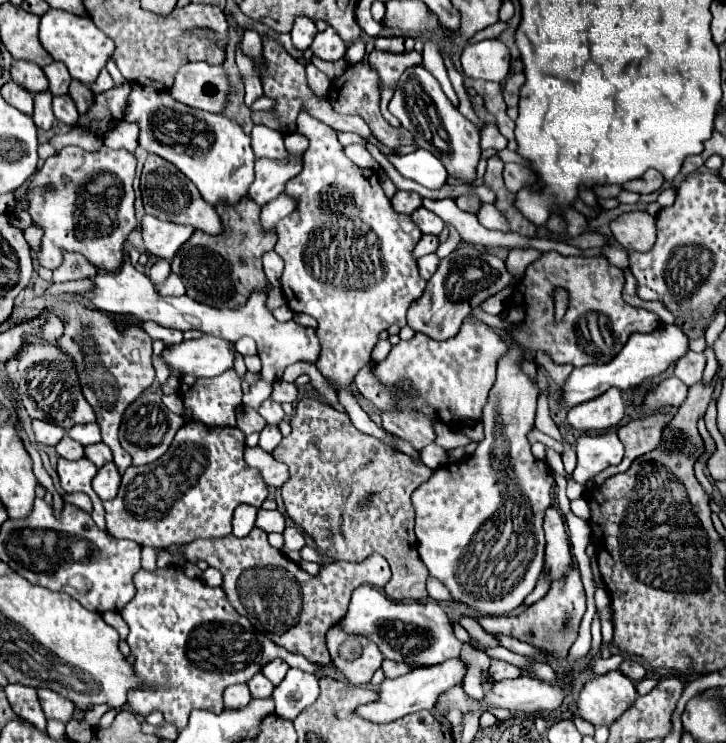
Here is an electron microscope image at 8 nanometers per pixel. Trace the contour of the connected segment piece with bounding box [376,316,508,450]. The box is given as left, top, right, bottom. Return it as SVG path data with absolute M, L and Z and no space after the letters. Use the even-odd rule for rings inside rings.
M466 316L460 332L448 340L432 340L430 336L416 332L410 342L396 344L388 358L378 364L376 376L386 386L398 386L400 378L412 380L414 390L420 398L414 398L414 408L418 412L402 412L402 414L388 414L382 412L382 426L384 430L408 440L414 450L422 450L434 440L432 420L454 422L460 418L474 418L482 416L482 408L488 402L488 392L496 382L496 368L498 360L508 354L508 344L502 340L500 334L490 330L484 322Z

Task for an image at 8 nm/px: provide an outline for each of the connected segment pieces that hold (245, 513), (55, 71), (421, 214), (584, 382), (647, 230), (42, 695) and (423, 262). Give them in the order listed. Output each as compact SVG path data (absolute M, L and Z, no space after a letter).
M246 504L238 506L234 510L234 518L232 518L232 528L234 528L232 534L238 536L238 538L246 536L254 528L256 512L258 512L258 508L254 508L254 506L246 506Z
M52 62L48 66L42 68L48 82L50 82L50 94L52 96L60 96L60 94L68 94L68 86L70 86L70 74L66 70L66 66L62 66L62 62Z
M420 206L418 210L414 210L412 222L414 222L424 234L434 234L434 236L438 236L438 234L442 232L442 228L444 228L442 218L436 216L434 212L430 212L430 210L424 208L424 206Z
M664 324L664 326L656 328L650 334L632 334L628 338L626 346L620 350L620 354L614 360L610 360L608 364L576 368L570 374L566 386L562 388L562 402L564 402L564 406L572 408L576 404L582 404L586 400L592 400L592 398L600 396L610 386L616 386L620 390L634 388L640 382L666 372L678 358L688 354L688 350L690 350L688 346L690 346L688 334L680 326L676 326L676 324Z
M646 210L620 214L612 220L610 230L614 240L626 250L648 252L656 242L656 218Z
M38 690L38 698L48 720L68 724L74 718L74 704L70 704L70 700L62 698L60 694L54 694L52 690Z
M426 254L426 256L418 258L418 272L420 272L420 276L422 276L424 280L428 280L428 278L434 274L438 262L440 262L440 258L438 258L436 254Z

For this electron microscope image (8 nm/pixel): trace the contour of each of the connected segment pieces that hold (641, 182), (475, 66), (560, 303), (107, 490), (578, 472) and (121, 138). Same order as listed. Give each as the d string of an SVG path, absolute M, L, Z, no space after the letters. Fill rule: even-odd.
M648 170L642 178L636 178L636 180L630 180L628 184L624 184L624 188L630 192L650 194L650 192L656 192L658 188L662 188L662 184L664 184L664 176L658 170Z
M496 38L466 44L462 52L462 70L474 80L502 82L510 72L510 52Z
M564 288L554 290L554 318L562 320L568 308L568 292Z
M108 462L106 466L102 466L102 468L98 470L98 474L94 476L94 480L92 480L92 488L94 488L94 492L96 492L102 500L112 500L112 498L116 498L118 486L120 486L120 472L116 470L114 462Z
M616 432L598 434L598 436L580 436L576 440L578 464L572 472L572 480L588 484L608 466L618 466L624 456L624 446L618 440Z
M120 122L104 136L104 144L112 148L126 148L134 152L138 148L138 124L136 122Z

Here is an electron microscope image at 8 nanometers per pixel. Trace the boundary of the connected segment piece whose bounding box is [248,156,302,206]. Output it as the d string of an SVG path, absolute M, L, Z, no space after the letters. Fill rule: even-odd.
M290 156L288 164L268 162L266 158L256 160L256 180L248 190L248 196L260 206L272 202L284 192L284 186L302 170L302 160Z

